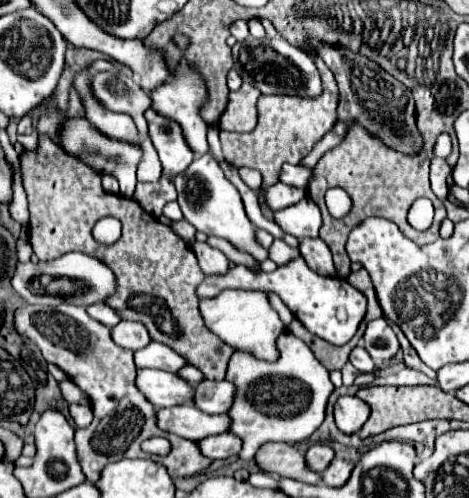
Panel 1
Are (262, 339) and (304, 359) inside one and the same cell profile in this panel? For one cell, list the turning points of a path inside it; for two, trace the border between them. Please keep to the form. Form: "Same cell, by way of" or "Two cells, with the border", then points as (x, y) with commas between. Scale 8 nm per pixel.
Two cells, with the border (234, 352), (244, 351), (253, 354), (257, 359), (263, 361), (278, 361), (279, 352), (277, 347), (277, 341), (278, 338), (286, 330)

